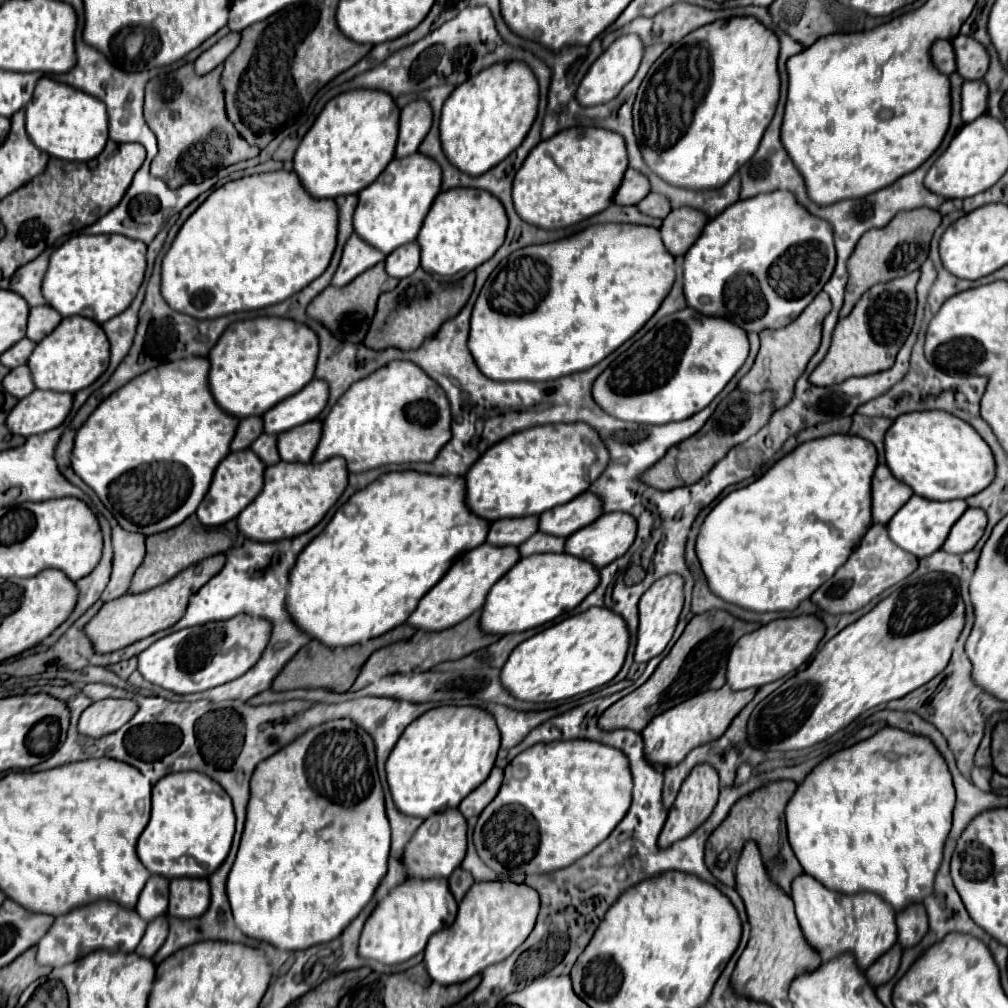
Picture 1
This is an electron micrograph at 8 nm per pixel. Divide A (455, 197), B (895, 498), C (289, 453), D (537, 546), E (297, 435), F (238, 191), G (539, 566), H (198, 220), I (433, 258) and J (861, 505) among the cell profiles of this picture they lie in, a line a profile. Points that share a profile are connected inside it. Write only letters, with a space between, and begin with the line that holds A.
A I
B
C E
D
F H
G
J

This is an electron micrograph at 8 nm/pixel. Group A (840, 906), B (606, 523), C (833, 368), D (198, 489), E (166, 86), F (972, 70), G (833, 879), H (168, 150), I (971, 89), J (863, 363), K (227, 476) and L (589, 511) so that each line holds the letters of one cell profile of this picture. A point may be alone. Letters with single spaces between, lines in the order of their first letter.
A
B
C J
D
E H
F
G
I
K
L

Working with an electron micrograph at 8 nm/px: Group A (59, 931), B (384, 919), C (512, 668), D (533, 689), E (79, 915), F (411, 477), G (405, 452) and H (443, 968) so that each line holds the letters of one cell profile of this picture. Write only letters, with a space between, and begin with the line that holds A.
A E
B
C D
F
G
H

